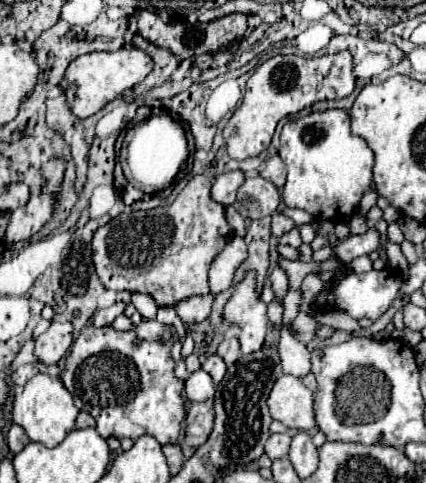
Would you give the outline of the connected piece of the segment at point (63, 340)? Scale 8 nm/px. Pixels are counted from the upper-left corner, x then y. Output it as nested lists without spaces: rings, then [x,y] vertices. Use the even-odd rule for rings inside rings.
[[[51,322],[51,328],[35,340],[35,358],[47,366],[57,364],[73,342],[71,322]]]

